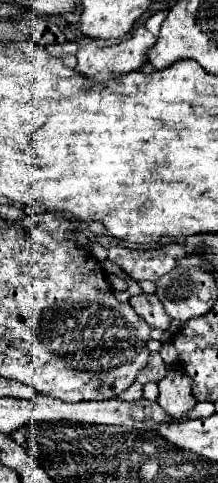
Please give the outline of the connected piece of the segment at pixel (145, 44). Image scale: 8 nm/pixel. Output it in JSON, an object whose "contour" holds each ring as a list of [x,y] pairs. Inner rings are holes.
{"contour":[[[140,26],[122,44],[82,46],[76,54],[78,64],[74,70],[78,74],[88,74],[88,78],[96,80],[118,78],[120,74],[140,70],[144,66],[146,52],[154,42],[156,38],[144,26]]]}

